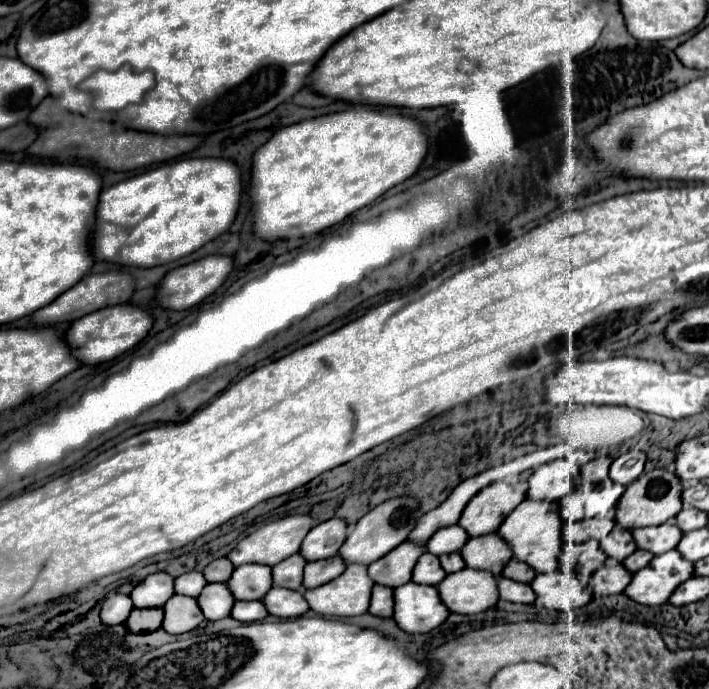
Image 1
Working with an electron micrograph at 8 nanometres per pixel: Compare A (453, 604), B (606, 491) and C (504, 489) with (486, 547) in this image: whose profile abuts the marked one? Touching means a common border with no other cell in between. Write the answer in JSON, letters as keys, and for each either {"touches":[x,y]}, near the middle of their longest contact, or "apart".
{"A":{"touches":[483,569]},"B":"apart","C":{"touches":[484,534]}}

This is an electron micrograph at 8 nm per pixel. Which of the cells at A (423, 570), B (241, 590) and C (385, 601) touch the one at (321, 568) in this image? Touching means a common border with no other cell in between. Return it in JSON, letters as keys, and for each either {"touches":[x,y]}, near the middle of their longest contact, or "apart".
{"A":"apart","B":"apart","C":"apart"}

